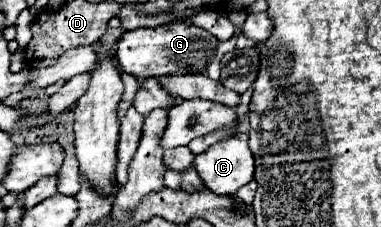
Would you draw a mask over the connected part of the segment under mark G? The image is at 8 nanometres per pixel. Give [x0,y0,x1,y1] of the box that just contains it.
[117,22,219,78]

